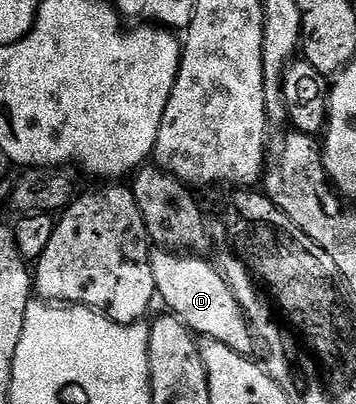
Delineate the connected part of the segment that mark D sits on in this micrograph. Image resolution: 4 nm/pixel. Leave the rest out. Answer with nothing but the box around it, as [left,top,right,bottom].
[150,249,255,355]

